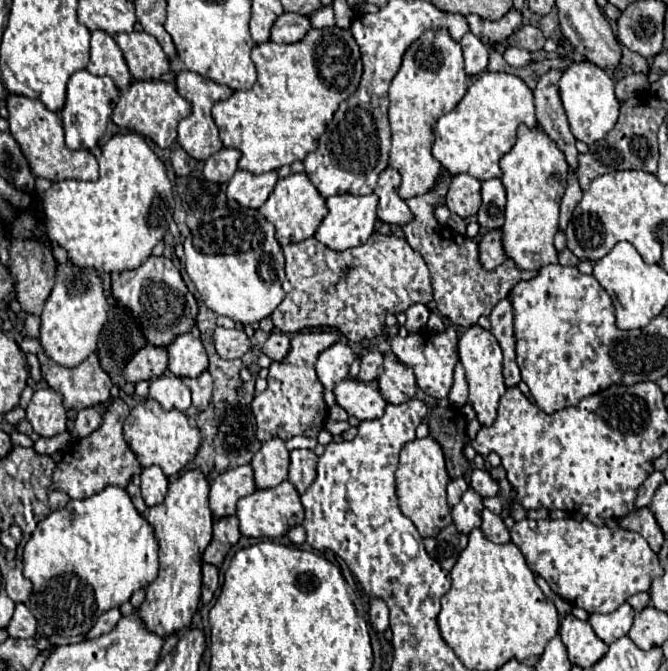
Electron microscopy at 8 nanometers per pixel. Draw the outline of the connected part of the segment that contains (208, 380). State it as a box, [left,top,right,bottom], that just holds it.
[184,372,212,410]

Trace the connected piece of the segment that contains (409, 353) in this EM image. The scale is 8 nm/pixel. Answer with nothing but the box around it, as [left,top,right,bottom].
[392,328,458,398]

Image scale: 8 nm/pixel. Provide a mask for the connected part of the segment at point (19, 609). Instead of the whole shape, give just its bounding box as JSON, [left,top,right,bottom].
[6,604,36,638]

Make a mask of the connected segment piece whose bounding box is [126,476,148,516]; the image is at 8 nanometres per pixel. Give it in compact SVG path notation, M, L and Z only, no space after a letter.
M134 476L134 478L130 480L130 484L128 484L126 492L128 492L128 496L132 498L132 502L134 502L134 506L136 506L138 514L140 514L140 516L146 516L148 506L144 504L144 500L142 500L142 496L140 496L140 478L138 478L138 476Z

